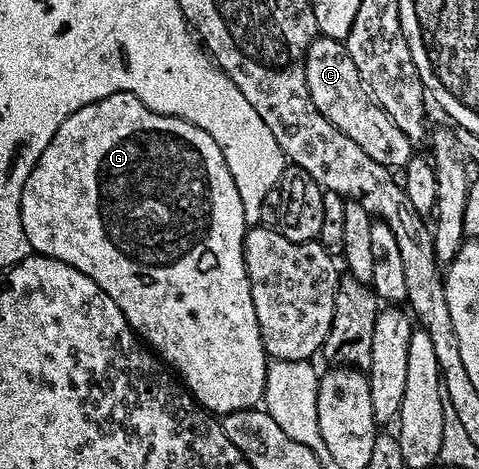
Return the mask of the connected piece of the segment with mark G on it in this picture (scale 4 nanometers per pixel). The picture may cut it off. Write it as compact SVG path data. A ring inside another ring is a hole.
M112 92L99 102L91 102L83 106L83 110L75 110L75 114L71 114L71 118L67 118L67 122L55 130L55 138L47 142L47 150L43 150L31 174L27 174L21 195L21 221L30 249L38 256L50 256L59 262L67 262L67 266L75 266L75 270L87 274L87 278L95 281L109 295L111 302L123 310L134 333L176 373L180 383L192 392L194 400L206 412L244 412L246 408L256 408L262 403L267 357L245 269L245 211L243 202L239 202L239 190L235 190L235 178L231 178L231 170L227 170L227 162L223 162L219 146L215 146L215 138L211 138L207 130L199 130L199 126L186 120L159 114L139 102L139 98L130 92Z

